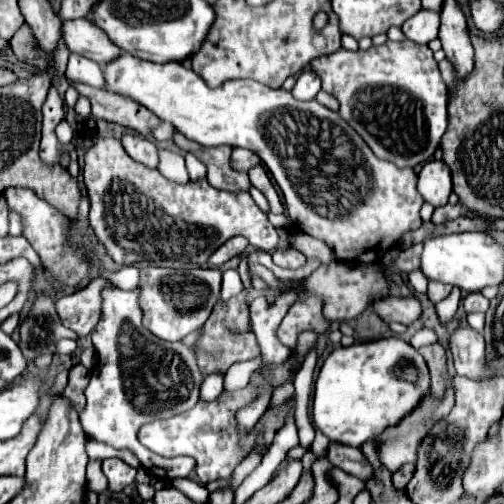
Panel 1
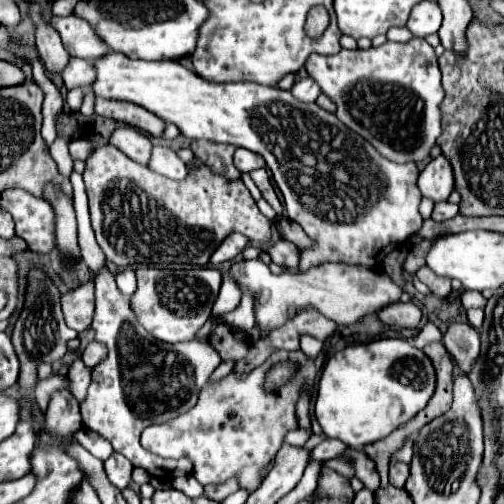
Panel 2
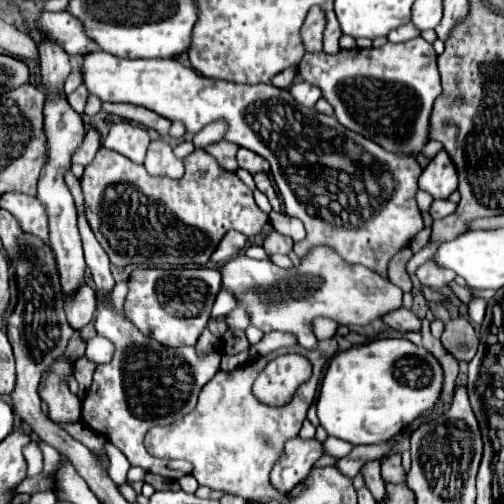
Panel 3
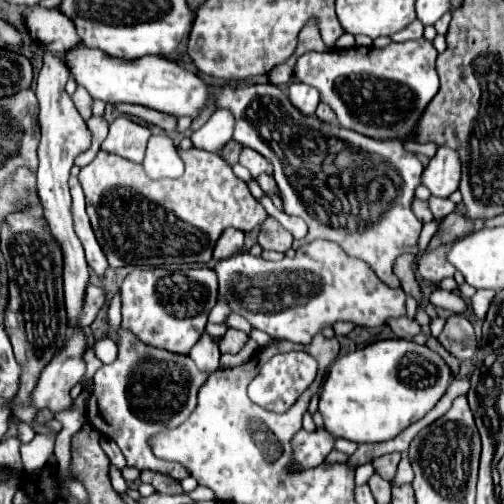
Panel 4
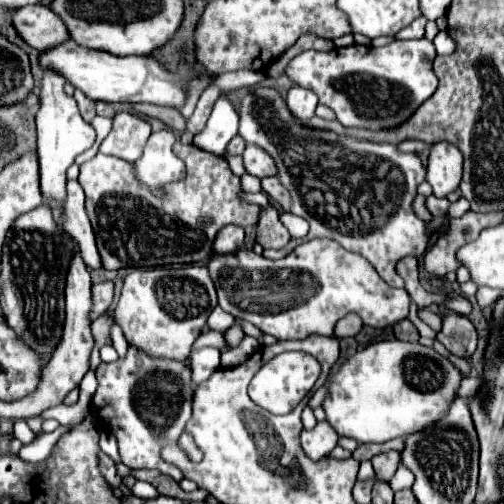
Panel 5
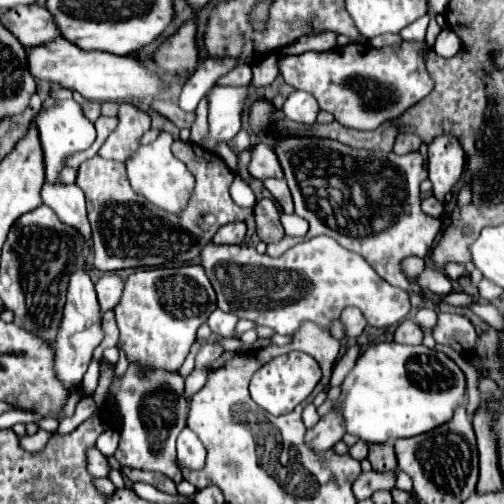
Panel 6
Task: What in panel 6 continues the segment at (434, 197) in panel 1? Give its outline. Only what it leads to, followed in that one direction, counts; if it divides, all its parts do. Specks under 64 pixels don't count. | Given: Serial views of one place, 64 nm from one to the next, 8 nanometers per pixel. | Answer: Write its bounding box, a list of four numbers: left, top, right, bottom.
[428,136,464,200]

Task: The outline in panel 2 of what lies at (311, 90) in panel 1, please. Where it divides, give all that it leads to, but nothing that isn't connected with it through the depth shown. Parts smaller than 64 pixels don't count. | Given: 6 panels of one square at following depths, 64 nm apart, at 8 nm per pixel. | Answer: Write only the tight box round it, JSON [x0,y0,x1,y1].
[292,76,320,102]

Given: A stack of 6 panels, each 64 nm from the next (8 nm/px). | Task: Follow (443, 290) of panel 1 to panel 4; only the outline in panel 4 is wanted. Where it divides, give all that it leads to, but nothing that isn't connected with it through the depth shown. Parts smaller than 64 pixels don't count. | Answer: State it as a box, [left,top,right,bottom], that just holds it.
[418,244,456,284]

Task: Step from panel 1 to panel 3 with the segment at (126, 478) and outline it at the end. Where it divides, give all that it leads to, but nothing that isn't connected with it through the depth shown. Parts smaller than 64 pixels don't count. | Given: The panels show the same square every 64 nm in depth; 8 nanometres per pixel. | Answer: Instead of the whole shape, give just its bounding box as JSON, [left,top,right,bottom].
[106,442,130,486]

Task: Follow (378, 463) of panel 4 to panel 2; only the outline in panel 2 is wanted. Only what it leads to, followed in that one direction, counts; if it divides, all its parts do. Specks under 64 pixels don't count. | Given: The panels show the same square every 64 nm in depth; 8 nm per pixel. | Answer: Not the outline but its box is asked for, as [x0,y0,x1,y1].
[390,464,410,488]

